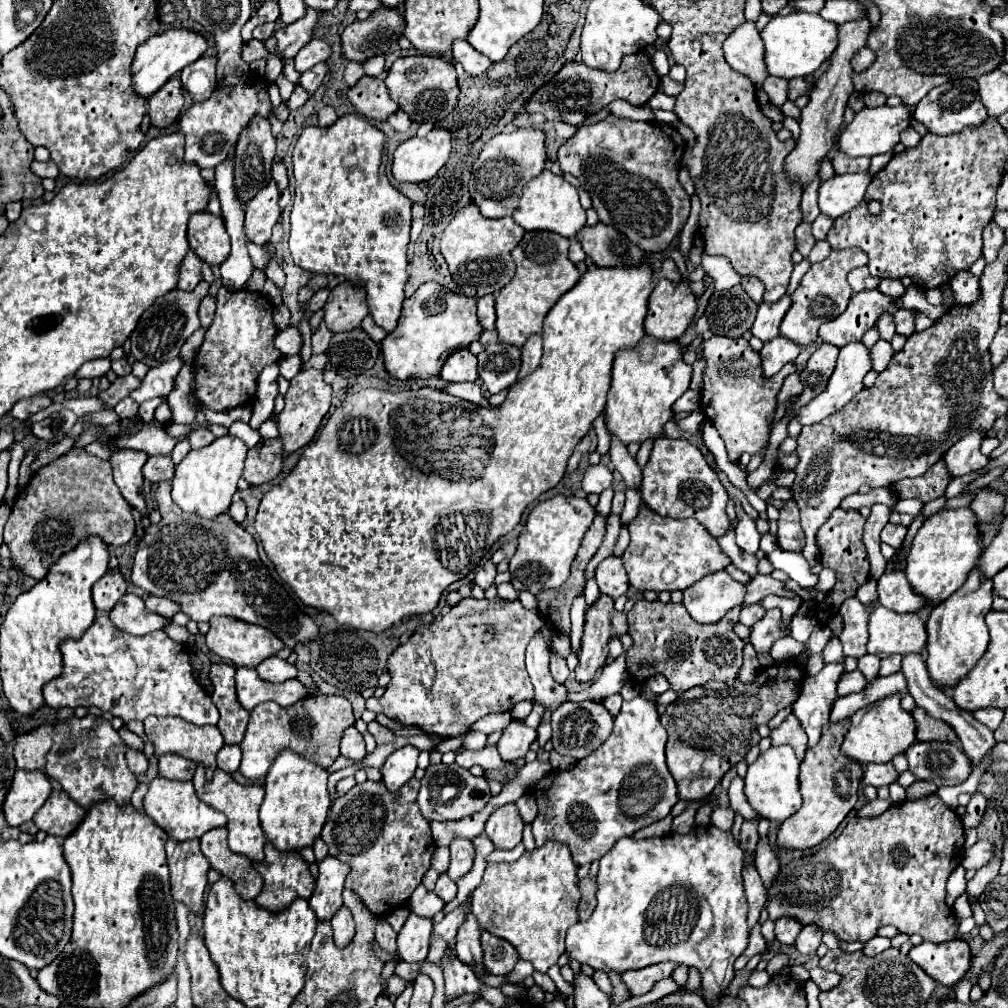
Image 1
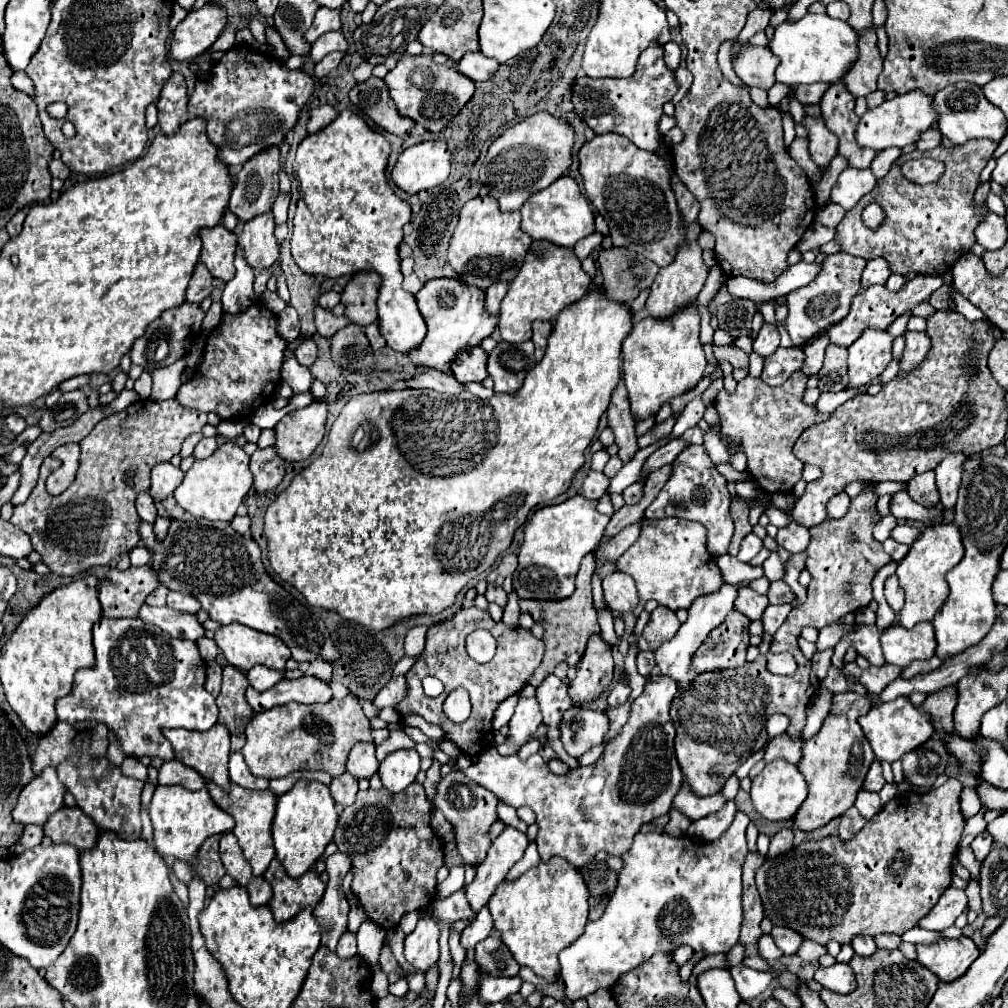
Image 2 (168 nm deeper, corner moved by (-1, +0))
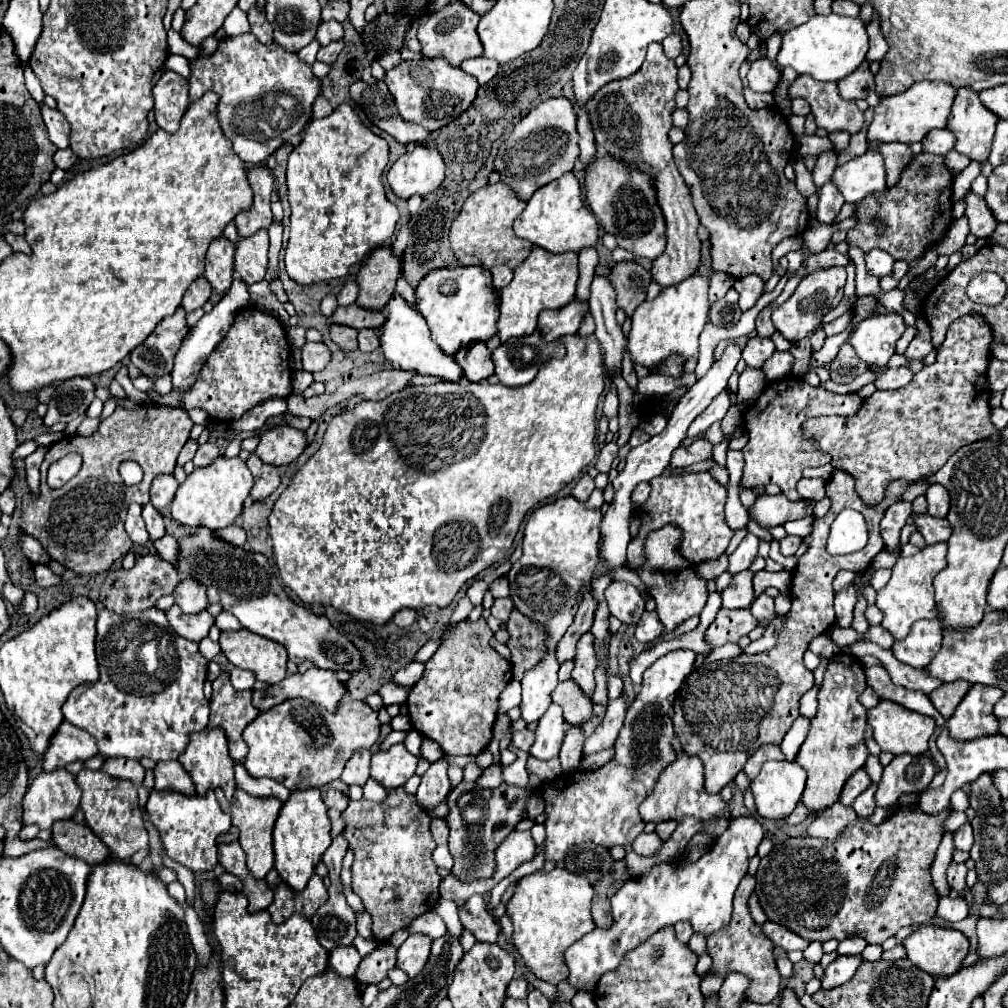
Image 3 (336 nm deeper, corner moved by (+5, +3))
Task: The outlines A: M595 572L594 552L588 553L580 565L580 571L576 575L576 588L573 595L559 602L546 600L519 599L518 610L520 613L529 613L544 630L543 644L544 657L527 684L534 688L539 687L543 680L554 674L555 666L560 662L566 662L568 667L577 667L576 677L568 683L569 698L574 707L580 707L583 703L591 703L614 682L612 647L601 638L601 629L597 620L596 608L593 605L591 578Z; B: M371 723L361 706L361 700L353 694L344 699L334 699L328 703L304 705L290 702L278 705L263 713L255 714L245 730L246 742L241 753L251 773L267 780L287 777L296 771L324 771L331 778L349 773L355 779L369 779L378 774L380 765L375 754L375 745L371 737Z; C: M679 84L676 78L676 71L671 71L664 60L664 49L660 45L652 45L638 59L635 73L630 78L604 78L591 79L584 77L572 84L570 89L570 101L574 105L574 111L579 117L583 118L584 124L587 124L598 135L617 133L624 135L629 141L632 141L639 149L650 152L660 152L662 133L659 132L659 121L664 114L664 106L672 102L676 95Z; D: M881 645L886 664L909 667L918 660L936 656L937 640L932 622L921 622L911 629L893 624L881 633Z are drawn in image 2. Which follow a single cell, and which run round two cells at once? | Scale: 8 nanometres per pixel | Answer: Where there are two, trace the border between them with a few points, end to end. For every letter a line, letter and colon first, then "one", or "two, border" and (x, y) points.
A: two, border (599, 634), (594, 634), (588, 640), (577, 666)
B: two, border (371, 742), (358, 742), (351, 749), (345, 763), (346, 772)
C: one
D: one

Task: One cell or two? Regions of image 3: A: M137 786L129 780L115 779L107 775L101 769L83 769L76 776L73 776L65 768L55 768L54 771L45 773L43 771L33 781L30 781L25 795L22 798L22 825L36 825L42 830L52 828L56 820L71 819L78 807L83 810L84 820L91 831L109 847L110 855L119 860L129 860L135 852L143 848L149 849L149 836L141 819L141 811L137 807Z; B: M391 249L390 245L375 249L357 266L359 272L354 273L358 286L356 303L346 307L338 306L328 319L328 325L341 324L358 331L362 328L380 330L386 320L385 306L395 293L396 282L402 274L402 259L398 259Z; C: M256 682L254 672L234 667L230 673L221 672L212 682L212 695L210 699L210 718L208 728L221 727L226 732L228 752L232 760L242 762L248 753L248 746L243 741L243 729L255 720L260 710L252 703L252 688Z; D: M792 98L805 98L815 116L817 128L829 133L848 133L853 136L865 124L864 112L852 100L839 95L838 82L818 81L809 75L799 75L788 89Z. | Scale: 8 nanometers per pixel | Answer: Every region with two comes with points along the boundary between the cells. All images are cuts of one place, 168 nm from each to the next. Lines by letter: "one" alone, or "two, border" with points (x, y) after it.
A: two, border (74, 776), (75, 783), (80, 790), (80, 806)
B: two, border (356, 304), (364, 308), (370, 308), (373, 311), (383, 311)
C: two, border (229, 673), (229, 681), (236, 689), (251, 691)
D: one

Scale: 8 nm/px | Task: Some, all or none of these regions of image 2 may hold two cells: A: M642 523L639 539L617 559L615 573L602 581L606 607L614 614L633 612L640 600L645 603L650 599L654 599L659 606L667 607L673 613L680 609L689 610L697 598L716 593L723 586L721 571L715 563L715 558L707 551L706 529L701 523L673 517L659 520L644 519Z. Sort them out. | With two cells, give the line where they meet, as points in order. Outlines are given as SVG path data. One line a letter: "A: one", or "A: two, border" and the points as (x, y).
A: two, border (616, 570), (625, 572), (632, 579), (640, 599)

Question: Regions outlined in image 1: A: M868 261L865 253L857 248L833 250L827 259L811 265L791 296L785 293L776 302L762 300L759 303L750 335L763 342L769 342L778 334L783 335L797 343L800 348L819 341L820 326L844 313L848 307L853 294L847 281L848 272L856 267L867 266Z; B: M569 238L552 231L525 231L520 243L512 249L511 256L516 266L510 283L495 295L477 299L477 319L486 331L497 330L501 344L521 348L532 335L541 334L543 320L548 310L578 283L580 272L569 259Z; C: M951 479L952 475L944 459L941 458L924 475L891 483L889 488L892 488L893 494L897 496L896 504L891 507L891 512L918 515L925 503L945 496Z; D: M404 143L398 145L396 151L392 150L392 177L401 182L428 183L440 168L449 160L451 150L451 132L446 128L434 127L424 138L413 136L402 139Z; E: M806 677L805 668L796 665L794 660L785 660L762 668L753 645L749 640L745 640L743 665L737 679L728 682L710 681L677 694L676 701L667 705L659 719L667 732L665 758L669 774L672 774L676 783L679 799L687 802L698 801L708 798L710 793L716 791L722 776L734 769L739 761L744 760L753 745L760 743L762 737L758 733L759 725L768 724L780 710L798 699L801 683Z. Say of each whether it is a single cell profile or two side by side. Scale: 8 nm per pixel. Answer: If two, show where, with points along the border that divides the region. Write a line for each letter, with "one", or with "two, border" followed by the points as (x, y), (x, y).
A: two, border (791, 296), (790, 306), (778, 327), (779, 333)
B: two, border (494, 295), (494, 326), (496, 329)
C: two, border (897, 500), (899, 498), (916, 498), (924, 504)
D: one
E: two, border (763, 668), (752, 680), (745, 683), (737, 678)

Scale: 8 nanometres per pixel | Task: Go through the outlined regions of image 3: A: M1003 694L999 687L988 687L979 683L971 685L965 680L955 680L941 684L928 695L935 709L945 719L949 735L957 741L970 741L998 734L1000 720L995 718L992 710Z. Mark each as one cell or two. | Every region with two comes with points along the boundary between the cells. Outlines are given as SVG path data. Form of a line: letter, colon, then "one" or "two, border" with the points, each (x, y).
A: two, border (972, 685), (965, 692), (965, 695), (950, 716), (945, 720)

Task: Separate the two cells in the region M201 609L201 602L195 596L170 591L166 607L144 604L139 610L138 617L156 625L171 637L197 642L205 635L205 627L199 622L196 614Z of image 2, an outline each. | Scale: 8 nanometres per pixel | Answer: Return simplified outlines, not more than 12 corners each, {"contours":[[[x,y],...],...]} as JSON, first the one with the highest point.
{"contours":[[[170,591],[166,606],[196,614],[201,602],[195,596]],[[141,607],[138,617],[171,637],[197,642],[205,627],[197,614]]]}

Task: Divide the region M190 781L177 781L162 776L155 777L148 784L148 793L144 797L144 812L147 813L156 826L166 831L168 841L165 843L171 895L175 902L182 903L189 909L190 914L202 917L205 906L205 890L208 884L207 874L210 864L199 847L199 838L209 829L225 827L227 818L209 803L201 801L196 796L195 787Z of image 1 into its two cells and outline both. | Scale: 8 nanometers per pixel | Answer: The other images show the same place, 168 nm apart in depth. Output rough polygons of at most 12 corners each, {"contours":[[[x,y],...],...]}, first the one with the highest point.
{"contours":[[[158,776],[144,812],[175,841],[226,826],[192,780]],[[199,839],[165,843],[171,895],[202,917],[210,864]]]}

